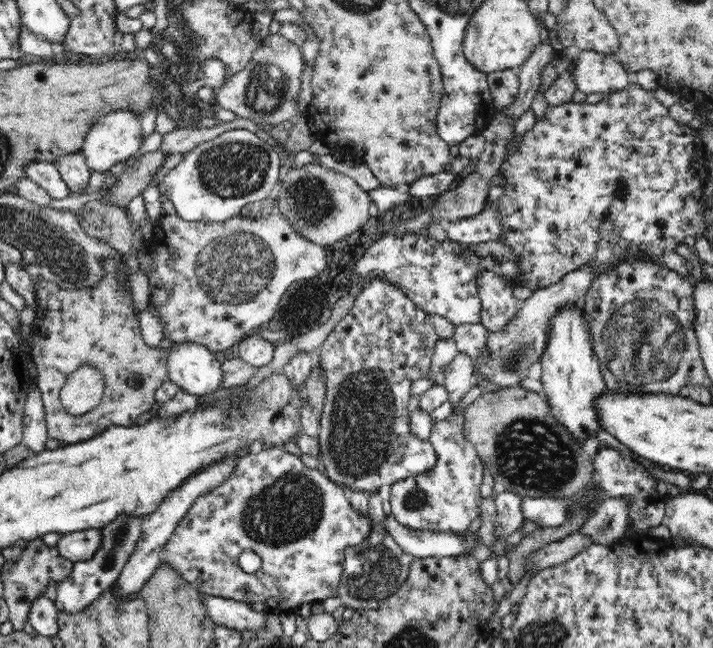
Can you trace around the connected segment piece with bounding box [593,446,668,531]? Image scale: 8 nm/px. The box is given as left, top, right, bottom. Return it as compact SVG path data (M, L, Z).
M602 446L593 457L593 465L597 482L602 487L605 496L633 498L628 522L632 522L637 531L644 530L648 526L658 526L662 523L668 498L666 495L656 493L656 487L654 487L656 486L656 476L644 471L644 466L641 463L622 457L612 447Z

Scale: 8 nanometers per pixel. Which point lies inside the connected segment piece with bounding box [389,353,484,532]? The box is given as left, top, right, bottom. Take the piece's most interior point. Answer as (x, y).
(447, 498)

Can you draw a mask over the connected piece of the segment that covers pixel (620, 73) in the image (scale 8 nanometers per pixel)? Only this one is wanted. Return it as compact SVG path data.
M592 50L582 51L571 60L572 78L577 90L589 94L610 95L626 90L633 80L623 64L610 55Z

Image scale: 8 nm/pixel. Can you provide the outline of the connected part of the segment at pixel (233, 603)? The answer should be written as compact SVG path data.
M204 594L203 603L207 608L208 616L211 616L217 625L239 631L257 632L261 628L268 630L268 619L265 612L252 609L247 602Z

